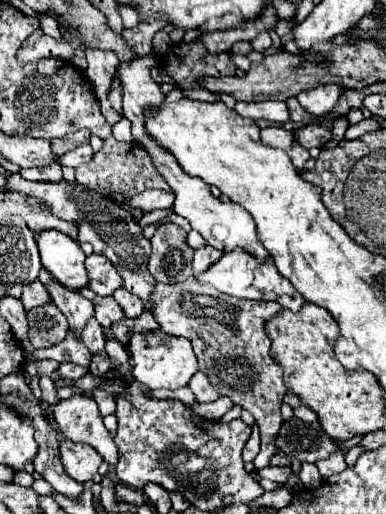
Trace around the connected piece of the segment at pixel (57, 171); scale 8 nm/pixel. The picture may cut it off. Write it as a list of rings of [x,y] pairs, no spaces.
[[[48,165],[48,167],[42,167],[42,169],[22,169],[20,175],[28,181],[50,181],[50,183],[56,183],[56,181],[62,181],[62,167],[60,165]]]

